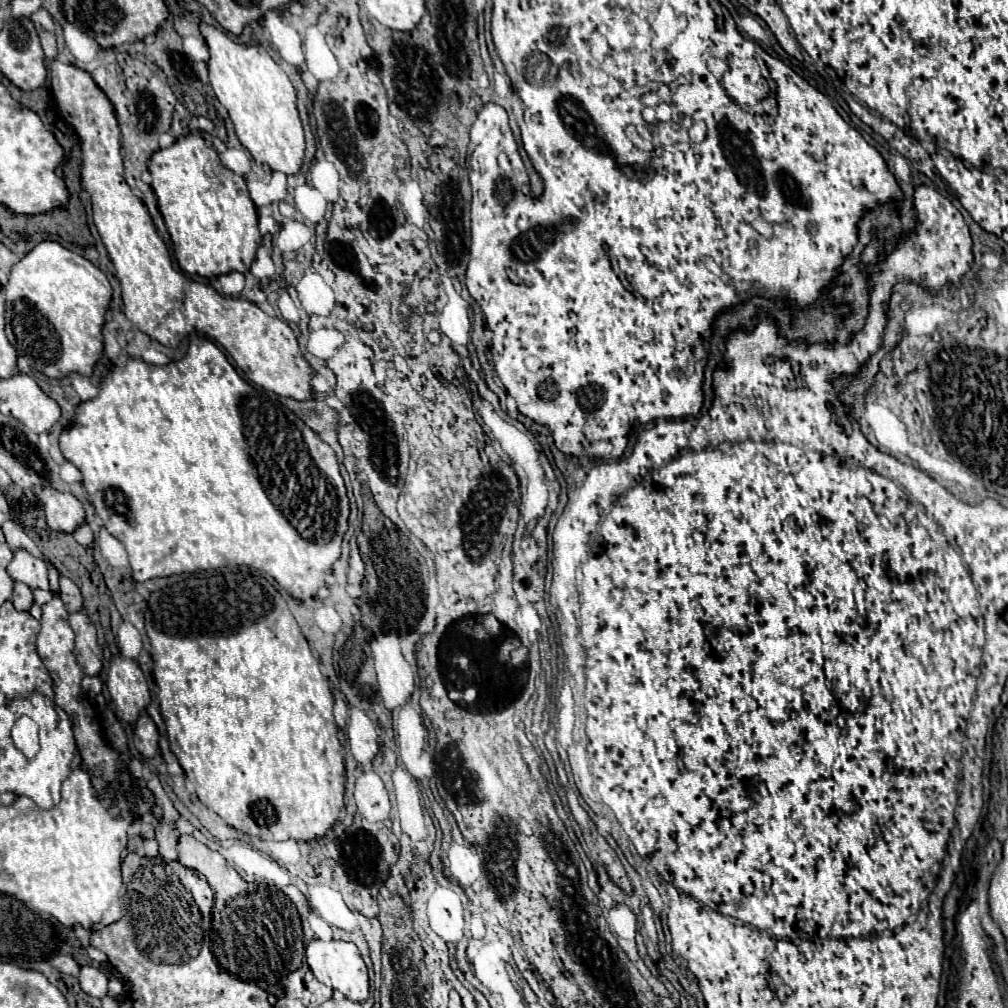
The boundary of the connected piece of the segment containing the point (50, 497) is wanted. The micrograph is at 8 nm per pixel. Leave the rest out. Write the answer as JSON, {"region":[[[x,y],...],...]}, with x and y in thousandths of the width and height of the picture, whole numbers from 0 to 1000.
{"region":[[[42,482],[36,490],[44,502],[48,522],[58,528],[71,528],[77,520],[83,518],[83,504],[69,488],[58,488],[50,482]]]}

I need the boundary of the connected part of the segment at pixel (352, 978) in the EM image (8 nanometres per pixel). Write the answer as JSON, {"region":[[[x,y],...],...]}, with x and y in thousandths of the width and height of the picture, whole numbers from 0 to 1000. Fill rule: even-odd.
{"region":[[[310,933],[304,938],[304,952],[313,968],[315,974],[327,978],[329,982],[337,982],[343,990],[361,994],[365,990],[365,966],[363,966],[363,956],[355,946],[355,940],[349,935],[339,935],[339,933]]]}

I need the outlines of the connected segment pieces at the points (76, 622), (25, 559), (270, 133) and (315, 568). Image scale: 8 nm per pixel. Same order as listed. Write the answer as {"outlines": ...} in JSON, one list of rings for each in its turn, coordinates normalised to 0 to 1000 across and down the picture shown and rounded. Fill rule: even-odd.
{"outlines":[[[[71,607],[67,619],[75,629],[75,641],[73,641],[75,657],[79,659],[83,669],[95,671],[101,665],[99,643],[95,637],[95,623],[91,621],[89,613],[83,607]]],[[[18,544],[14,546],[14,554],[8,560],[8,569],[16,577],[24,577],[30,583],[48,585],[48,571],[46,571],[46,558],[42,554],[32,552],[28,546]]],[[[198,22],[198,34],[206,48],[206,77],[216,101],[226,109],[238,143],[256,163],[294,173],[302,155],[302,129],[294,109],[294,89],[284,71],[258,44],[236,44],[222,30]]],[[[192,333],[188,337],[187,351],[181,357],[169,359],[165,363],[153,363],[139,355],[127,355],[121,367],[111,365],[107,373],[99,379],[99,389],[75,405],[75,415],[71,423],[67,423],[60,431],[60,446],[63,454],[81,468],[81,480],[91,494],[95,510],[103,518],[103,524],[125,542],[131,571],[135,577],[143,577],[155,571],[210,565],[226,558],[262,567],[264,571],[272,573],[282,585],[286,585],[294,595],[302,595],[315,589],[315,585],[321,581],[321,573],[327,567],[329,558],[337,552],[337,538],[345,524],[345,494],[341,476],[335,468],[331,446],[323,438],[319,438],[290,407],[280,403],[274,395],[266,395],[260,385],[254,385],[238,375],[220,347],[202,333]]]]}

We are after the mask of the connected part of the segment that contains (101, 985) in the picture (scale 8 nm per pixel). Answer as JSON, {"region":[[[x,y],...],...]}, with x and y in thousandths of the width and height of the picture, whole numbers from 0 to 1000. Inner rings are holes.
{"region":[[[79,958],[79,966],[77,966],[77,972],[79,972],[79,980],[93,988],[93,990],[103,990],[105,988],[105,982],[107,982],[107,970],[103,968],[103,965],[93,958]]]}

